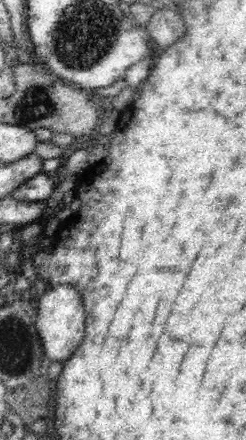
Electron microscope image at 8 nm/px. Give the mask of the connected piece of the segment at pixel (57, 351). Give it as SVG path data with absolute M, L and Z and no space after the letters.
M54 283L46 288L42 296L33 297L33 300L37 309L35 325L44 354L48 360L62 363L66 358L70 358L70 354L74 354L85 335L86 311L81 293L69 283Z

